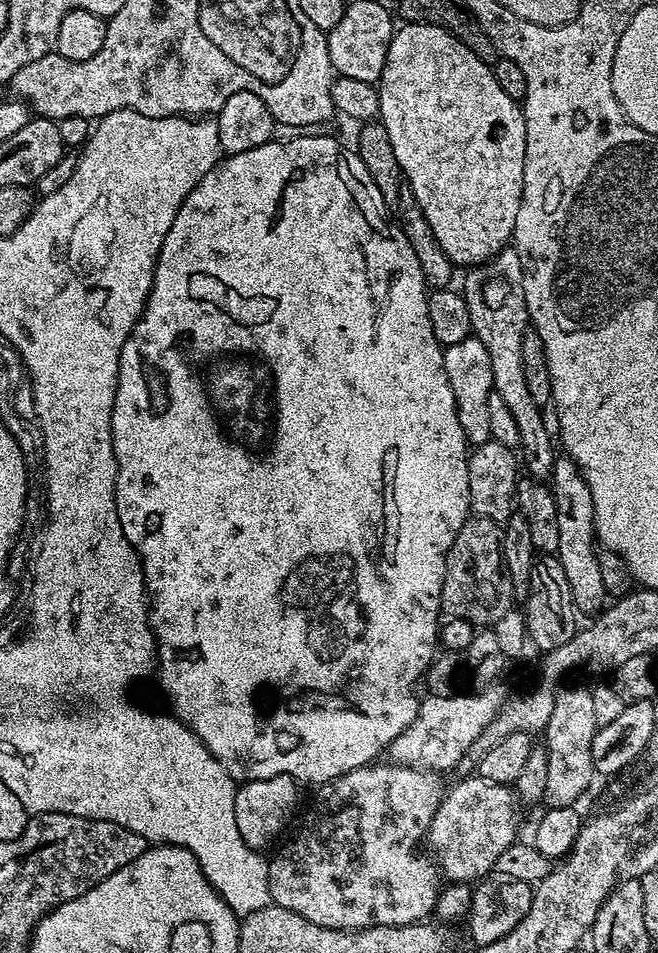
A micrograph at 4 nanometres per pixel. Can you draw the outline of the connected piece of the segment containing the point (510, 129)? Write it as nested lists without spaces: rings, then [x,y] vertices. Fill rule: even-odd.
[[[404,22],[393,31],[384,69],[378,81],[378,91],[380,93],[378,119],[381,124],[386,126],[386,134],[390,134],[390,146],[394,146],[394,158],[398,158],[398,166],[403,179],[410,186],[410,190],[414,190],[414,198],[418,202],[426,222],[430,222],[430,230],[434,230],[434,238],[438,238],[438,246],[442,246],[442,250],[450,257],[453,265],[484,264],[509,247],[512,231],[518,218],[518,206],[522,202],[524,159],[526,158],[526,122],[523,107],[517,101],[512,100],[510,94],[505,94],[502,86],[498,86],[498,78],[494,78],[489,64],[482,62],[482,58],[478,58],[478,54],[474,54],[458,37],[450,34],[442,26]]]

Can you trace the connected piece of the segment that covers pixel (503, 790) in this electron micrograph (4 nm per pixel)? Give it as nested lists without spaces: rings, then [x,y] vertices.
[[[479,774],[458,781],[449,792],[447,789],[426,833],[427,847],[432,847],[431,855],[443,879],[476,882],[487,877],[496,867],[498,854],[517,843],[516,808],[516,794],[509,785],[486,782]]]

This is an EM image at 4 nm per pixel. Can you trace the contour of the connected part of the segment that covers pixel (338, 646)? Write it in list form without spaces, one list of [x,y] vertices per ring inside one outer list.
[[[312,134],[273,138],[262,146],[254,146],[254,150],[225,155],[220,163],[209,170],[206,178],[202,178],[202,182],[198,182],[198,186],[190,190],[190,194],[182,202],[174,218],[174,226],[170,226],[164,236],[162,250],[156,259],[152,289],[144,313],[140,315],[140,321],[122,346],[118,386],[112,411],[112,445],[116,459],[116,509],[124,536],[134,546],[144,567],[148,622],[158,645],[160,688],[172,703],[171,715],[192,729],[193,734],[205,744],[210,754],[214,754],[214,758],[218,758],[220,765],[237,782],[291,776],[297,782],[305,780],[306,783],[312,784],[311,786],[319,786],[350,770],[373,763],[379,757],[376,755],[387,750],[390,742],[394,742],[394,738],[398,738],[398,734],[402,734],[402,730],[406,730],[406,726],[410,726],[410,722],[414,722],[418,714],[420,700],[418,695],[416,696],[416,683],[419,680],[421,683],[438,652],[438,637],[442,627],[440,591],[444,581],[446,558],[458,530],[462,530],[465,520],[470,516],[470,482],[466,455],[470,445],[464,437],[462,422],[458,422],[454,394],[450,391],[450,382],[446,378],[444,348],[438,338],[434,338],[434,330],[430,330],[428,292],[422,278],[422,268],[418,266],[418,258],[414,254],[414,246],[410,246],[399,223],[390,215],[390,209],[382,198],[382,190],[374,186],[374,178],[370,178],[370,170],[366,170],[362,158],[357,156],[351,147],[343,148],[332,136],[308,135]]]

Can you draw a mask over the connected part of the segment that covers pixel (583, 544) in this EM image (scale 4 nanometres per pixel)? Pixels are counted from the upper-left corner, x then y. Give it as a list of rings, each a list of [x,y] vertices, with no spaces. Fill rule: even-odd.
[[[557,459],[552,468],[550,487],[554,494],[554,502],[558,510],[558,550],[555,555],[560,559],[560,568],[564,571],[564,580],[568,583],[567,595],[577,609],[596,614],[605,607],[606,593],[602,586],[602,570],[598,566],[598,541],[596,539],[596,523],[594,522],[594,498],[590,498],[590,486],[586,486],[584,473],[573,460]]]

